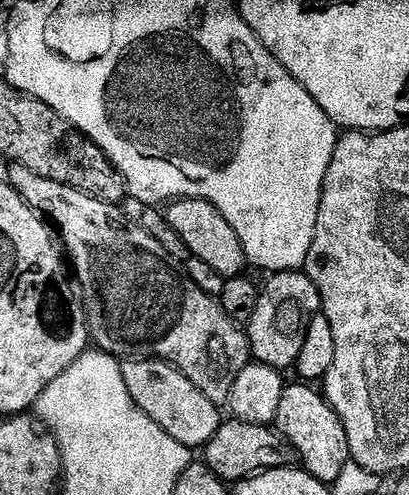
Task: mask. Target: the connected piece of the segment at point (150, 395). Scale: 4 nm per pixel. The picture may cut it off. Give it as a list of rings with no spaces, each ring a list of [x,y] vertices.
[[[159,359],[126,361],[122,363],[122,376],[134,404],[180,445],[205,448],[224,421],[224,415],[218,412],[221,411],[219,404],[208,401],[208,397],[204,397],[204,393],[200,393],[200,389],[171,363],[162,363]]]

